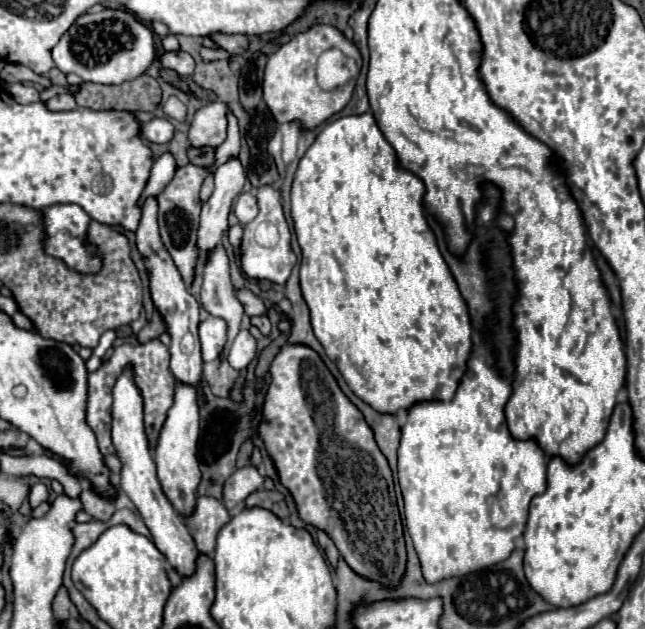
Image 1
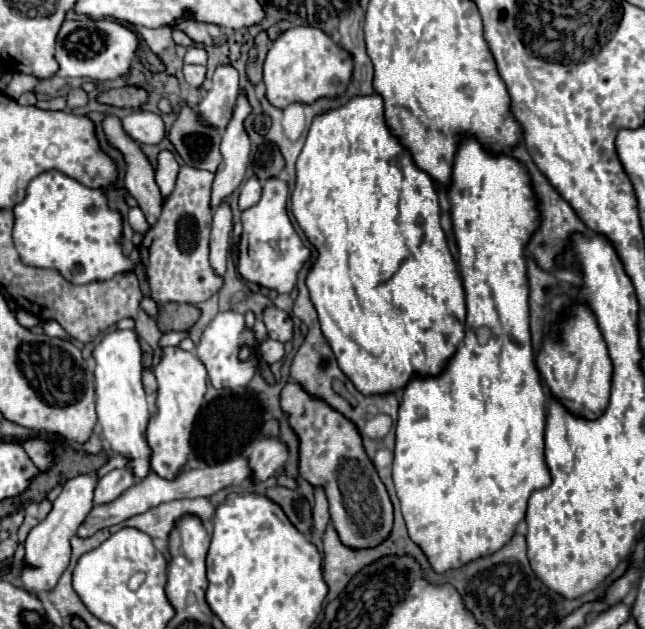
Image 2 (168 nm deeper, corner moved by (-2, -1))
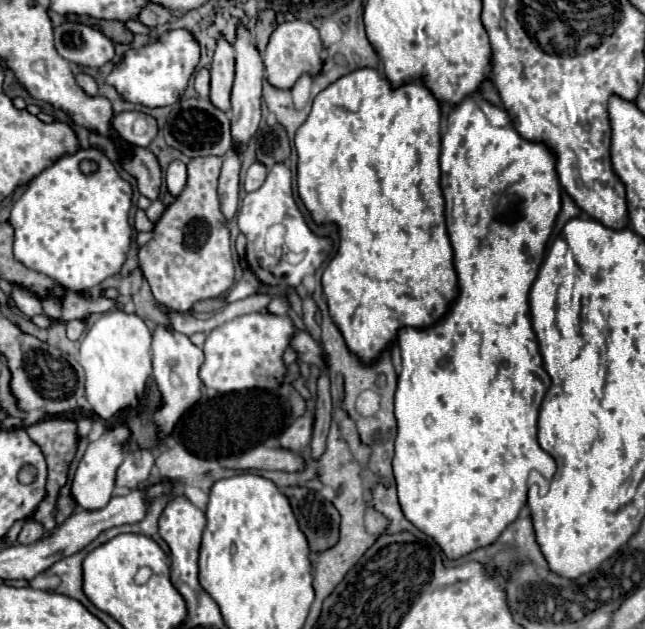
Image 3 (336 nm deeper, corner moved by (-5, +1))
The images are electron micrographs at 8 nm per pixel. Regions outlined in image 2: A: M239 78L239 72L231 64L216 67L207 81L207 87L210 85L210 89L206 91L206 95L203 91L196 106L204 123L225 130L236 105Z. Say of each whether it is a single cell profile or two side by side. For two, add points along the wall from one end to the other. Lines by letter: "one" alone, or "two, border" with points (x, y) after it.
A: one

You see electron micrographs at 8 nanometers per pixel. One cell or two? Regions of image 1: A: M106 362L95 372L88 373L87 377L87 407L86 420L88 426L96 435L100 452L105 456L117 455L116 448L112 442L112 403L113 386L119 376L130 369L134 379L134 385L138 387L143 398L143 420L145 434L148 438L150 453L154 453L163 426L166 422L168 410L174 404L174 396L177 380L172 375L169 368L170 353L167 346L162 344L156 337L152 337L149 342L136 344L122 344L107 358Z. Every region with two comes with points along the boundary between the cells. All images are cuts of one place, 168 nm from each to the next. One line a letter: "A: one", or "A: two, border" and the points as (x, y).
A: one

